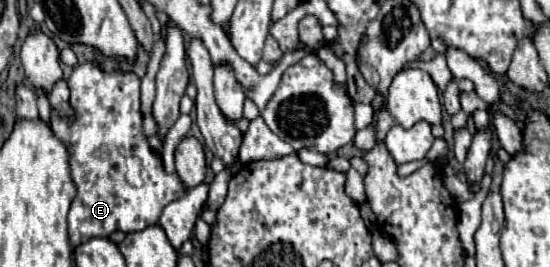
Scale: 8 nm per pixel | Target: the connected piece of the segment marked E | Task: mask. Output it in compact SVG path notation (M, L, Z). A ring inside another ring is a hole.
M94 61L78 63L68 77L70 87L70 107L74 111L74 117L64 117L50 109L50 123L58 139L62 139L66 145L70 145L70 165L72 165L72 179L76 183L76 197L72 201L70 213L68 213L68 235L72 247L78 247L86 239L92 237L108 237L114 231L142 231L150 223L158 223L158 215L166 207L166 203L180 199L186 195L186 189L176 173L166 173L162 165L162 157L148 145L148 139L142 131L142 111L140 111L140 77L132 71L114 71L106 73L102 71ZM138 157L140 159L140 175L142 185L134 187L126 181L126 159Z

